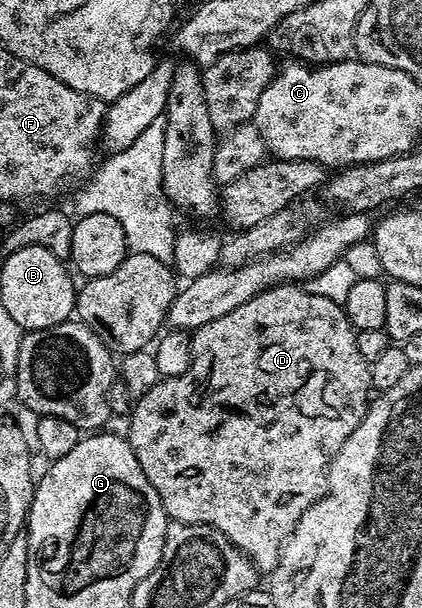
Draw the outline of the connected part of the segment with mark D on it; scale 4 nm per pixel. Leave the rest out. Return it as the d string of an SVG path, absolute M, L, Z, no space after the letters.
M297 283L272 285L270 289L264 289L259 295L247 299L247 303L235 307L235 311L227 311L227 315L199 327L192 334L191 348L193 357L183 375L162 377L155 387L151 387L151 391L136 398L129 417L129 446L135 451L135 459L139 459L139 467L143 467L143 475L147 475L151 487L155 487L165 508L166 518L181 521L184 525L214 525L223 531L223 535L227 535L236 549L249 557L262 574L272 574L273 568L279 563L281 548L291 531L295 531L303 511L315 504L329 488L329 465L333 462L333 456L339 447L343 447L351 431L359 427L369 409L373 389L369 362L359 355L357 330L347 319L344 308L338 302L315 295L308 287Z

